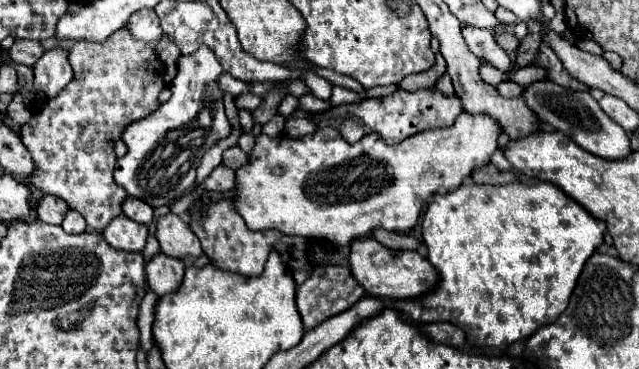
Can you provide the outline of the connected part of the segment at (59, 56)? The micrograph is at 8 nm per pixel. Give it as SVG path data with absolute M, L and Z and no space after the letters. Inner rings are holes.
M62 49L46 51L34 65L34 89L46 99L54 99L72 79L68 53Z

